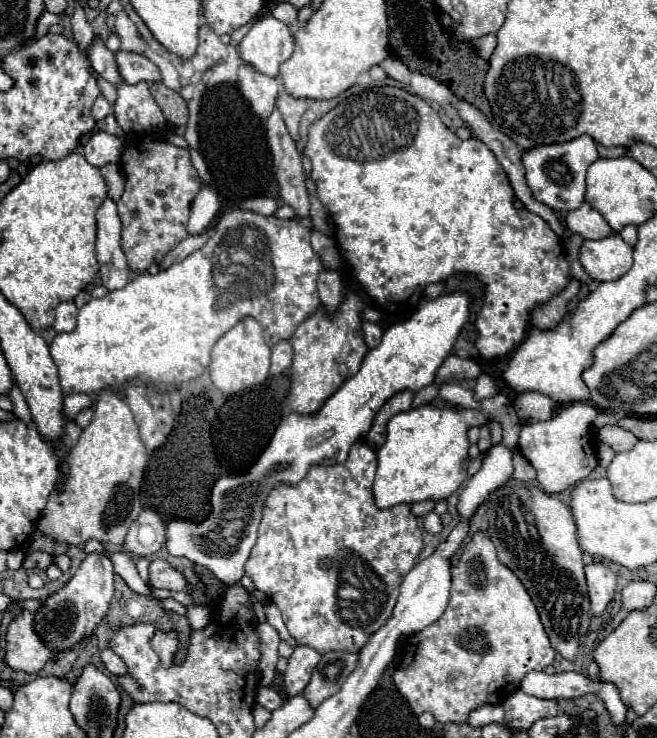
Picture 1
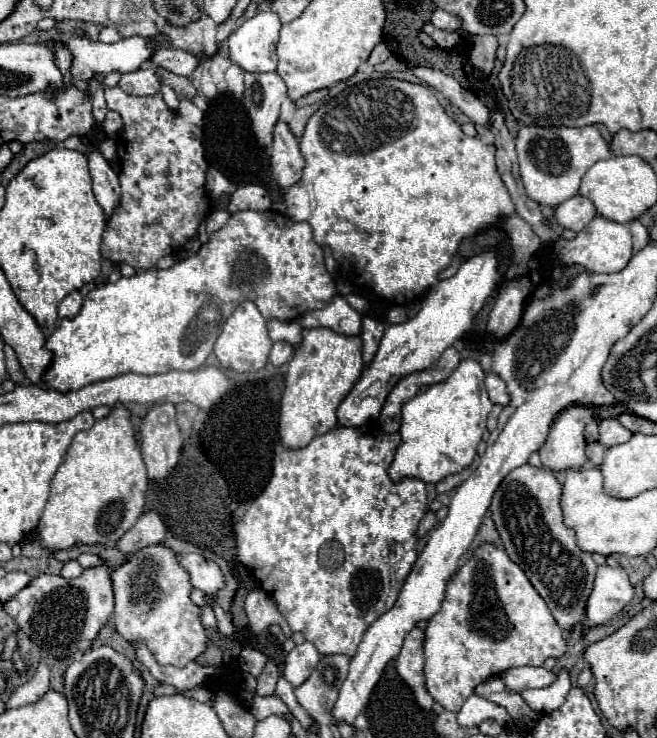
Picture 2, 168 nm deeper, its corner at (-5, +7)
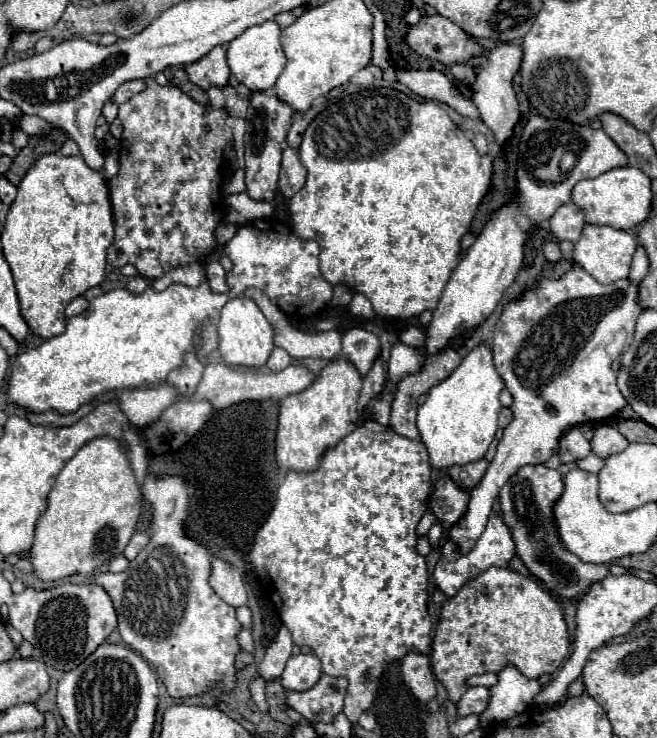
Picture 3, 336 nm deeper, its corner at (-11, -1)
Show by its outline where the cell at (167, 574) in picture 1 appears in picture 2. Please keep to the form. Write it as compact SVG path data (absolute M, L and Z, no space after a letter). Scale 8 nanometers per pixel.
M186 553L180 557L180 563L190 573L190 581L196 589L202 589L208 595L216 595L224 585L226 579L218 567L218 563L208 561L200 553Z

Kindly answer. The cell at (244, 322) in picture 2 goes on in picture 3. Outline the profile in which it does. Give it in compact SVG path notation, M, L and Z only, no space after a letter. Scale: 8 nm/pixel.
M236 297L230 299L220 315L220 325L218 325L218 335L220 335L220 355L228 365L240 365L240 367L262 367L266 365L272 349L274 349L274 331L272 325L266 321L258 305L248 299L248 297Z

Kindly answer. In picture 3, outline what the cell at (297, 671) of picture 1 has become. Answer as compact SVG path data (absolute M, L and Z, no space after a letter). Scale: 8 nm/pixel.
M314 653L294 655L288 659L282 673L282 685L288 691L308 691L322 675L320 659Z

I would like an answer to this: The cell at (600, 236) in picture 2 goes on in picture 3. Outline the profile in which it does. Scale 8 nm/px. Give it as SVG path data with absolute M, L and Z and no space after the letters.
M586 225L582 231L580 241L574 245L572 261L580 265L584 271L588 271L596 281L600 283L614 283L618 279L626 279L630 273L632 255L636 251L638 243L628 231L620 231L608 225Z

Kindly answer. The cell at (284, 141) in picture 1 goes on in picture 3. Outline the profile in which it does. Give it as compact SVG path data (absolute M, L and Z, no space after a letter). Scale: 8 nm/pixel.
M284 147L282 151L282 171L280 171L280 181L278 187L284 193L284 197L292 197L296 191L300 191L306 183L306 167L300 163L298 151L292 147Z

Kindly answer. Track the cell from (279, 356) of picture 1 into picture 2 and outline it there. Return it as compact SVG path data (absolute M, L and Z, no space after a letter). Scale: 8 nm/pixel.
M278 341L278 343L272 345L272 351L270 351L270 363L272 363L272 365L284 365L284 363L290 361L292 353L294 353L294 349L292 349L288 343Z

